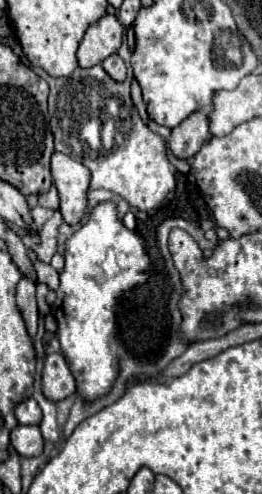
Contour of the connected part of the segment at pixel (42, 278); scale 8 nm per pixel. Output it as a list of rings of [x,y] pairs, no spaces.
[[[28,252],[28,254],[30,254],[30,258],[34,262],[34,268],[38,272],[38,282],[44,282],[44,284],[48,284],[50,290],[56,290],[58,288],[58,272],[50,264],[40,262],[34,252]]]

